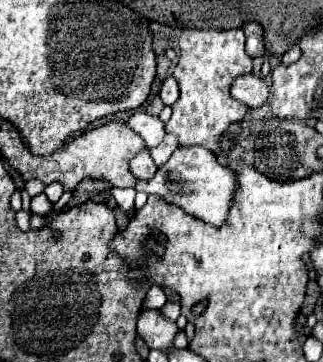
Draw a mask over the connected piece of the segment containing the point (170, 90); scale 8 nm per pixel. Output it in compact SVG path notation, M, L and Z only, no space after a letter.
M168 77L164 83L162 83L162 89L160 89L160 99L164 105L174 105L176 99L178 99L178 83L174 77Z

